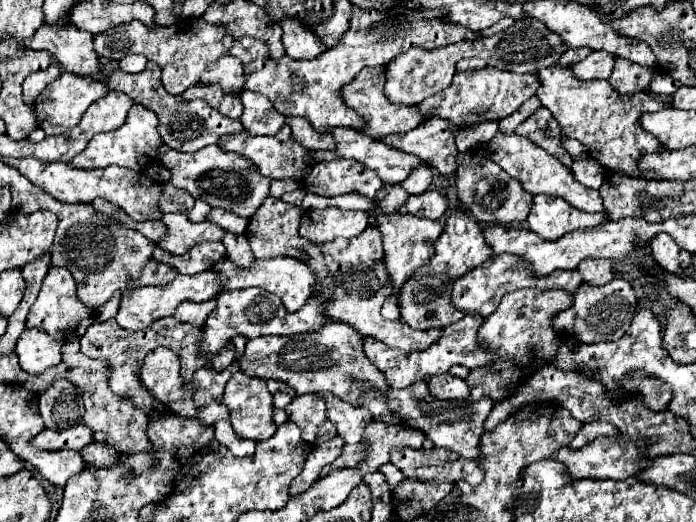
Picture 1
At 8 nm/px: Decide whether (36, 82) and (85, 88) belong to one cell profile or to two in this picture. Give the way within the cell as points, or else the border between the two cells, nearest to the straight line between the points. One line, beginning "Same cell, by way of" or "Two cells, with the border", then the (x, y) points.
Two cells, with the border (33, 100), (43, 92), (43, 89), (46, 89), (47, 85), (50, 85), (59, 77), (62, 70)

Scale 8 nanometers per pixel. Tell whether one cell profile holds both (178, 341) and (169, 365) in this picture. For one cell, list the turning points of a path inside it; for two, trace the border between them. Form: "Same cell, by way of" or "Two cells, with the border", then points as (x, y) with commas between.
Two cells, with the border (142, 367), (147, 353), (150, 353), (153, 349), (157, 347), (172, 349), (172, 352), (176, 353), (177, 357), (179, 357), (182, 384), (188, 386)

